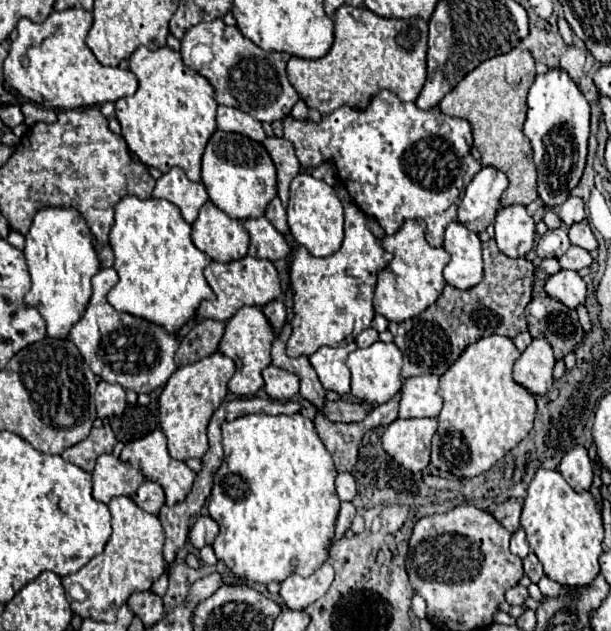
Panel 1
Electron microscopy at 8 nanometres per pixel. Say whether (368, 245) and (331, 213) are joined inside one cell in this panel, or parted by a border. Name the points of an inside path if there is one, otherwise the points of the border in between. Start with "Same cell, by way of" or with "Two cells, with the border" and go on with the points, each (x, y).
Two cells, with the border (296, 244), (305, 246), (312, 256), (317, 257), (331, 256), (341, 248), (344, 239), (344, 209), (334, 188)

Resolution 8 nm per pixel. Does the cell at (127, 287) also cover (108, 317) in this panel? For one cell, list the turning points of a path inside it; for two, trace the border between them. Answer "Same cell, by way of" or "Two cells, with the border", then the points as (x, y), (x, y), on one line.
Two cells, with the border (113, 267), (118, 273), (118, 279), (117, 284), (108, 292), (108, 302), (118, 312), (125, 312), (133, 317), (149, 320), (166, 329)

